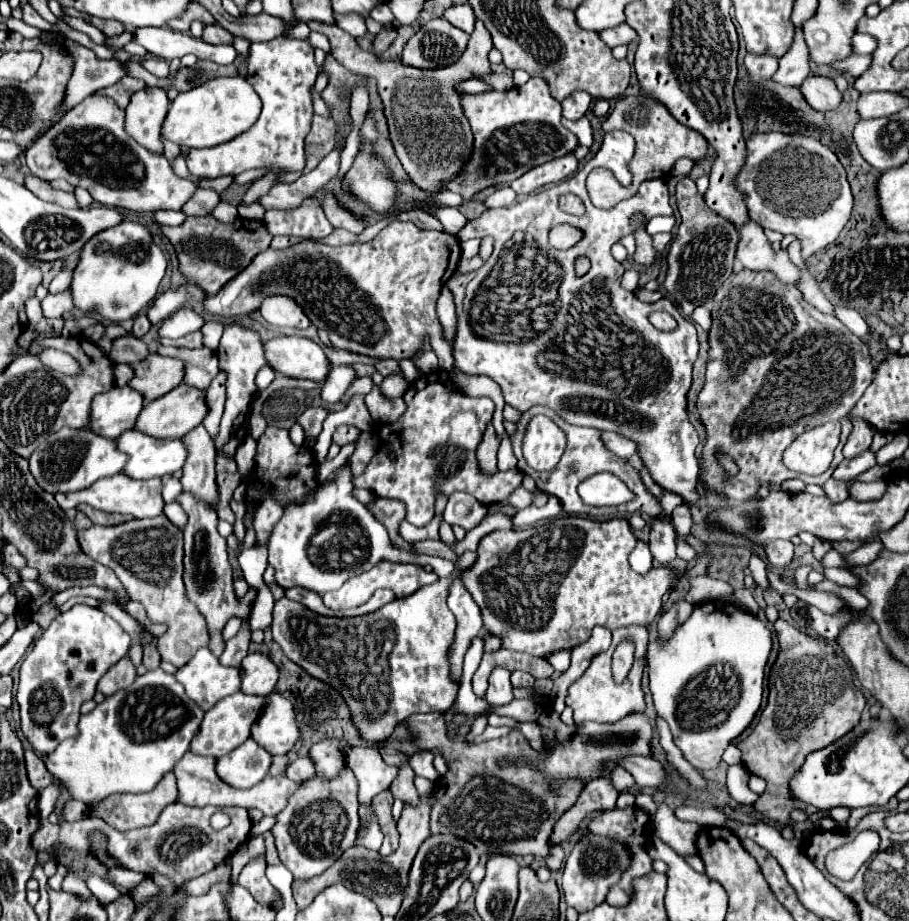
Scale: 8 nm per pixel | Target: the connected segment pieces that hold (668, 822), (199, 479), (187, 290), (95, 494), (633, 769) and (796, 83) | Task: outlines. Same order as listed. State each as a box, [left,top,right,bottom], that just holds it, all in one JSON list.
[[653,803,701,857],[181,425,219,509],[147,285,207,325],[55,473,163,519],[623,757,667,789],[771,29,811,87]]

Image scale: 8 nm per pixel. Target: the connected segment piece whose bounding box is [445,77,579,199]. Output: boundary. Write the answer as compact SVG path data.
M531 77L525 85L513 87L509 91L491 91L491 93L479 93L479 95L463 95L463 113L471 123L473 135L475 135L475 147L473 147L473 157L463 169L463 173L453 181L447 183L447 191L461 193L465 199L471 199L477 191L491 187L491 185L503 185L511 183L513 179L521 177L529 169L547 163L551 159L563 157L579 145L577 137L561 125L561 103L555 101L549 93L547 81L539 77Z

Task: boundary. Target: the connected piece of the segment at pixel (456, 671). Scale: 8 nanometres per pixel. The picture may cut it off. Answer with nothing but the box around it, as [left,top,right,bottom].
[447,579,483,683]

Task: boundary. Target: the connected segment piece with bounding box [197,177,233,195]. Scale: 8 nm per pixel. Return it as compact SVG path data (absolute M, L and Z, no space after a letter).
M219 177L219 179L201 179L197 185L199 187L211 187L211 189L215 189L219 195L231 185L231 181L233 181L233 177Z

